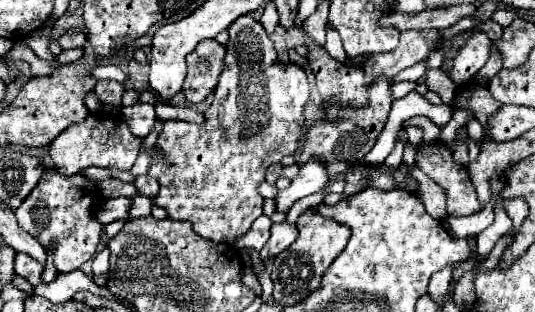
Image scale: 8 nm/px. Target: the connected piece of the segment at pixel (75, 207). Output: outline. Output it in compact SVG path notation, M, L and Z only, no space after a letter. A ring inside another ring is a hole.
M46 170L36 190L32 190L26 202L16 210L20 228L32 234L48 252L52 252L52 262L58 272L78 270L96 254L102 224L94 216L98 192L92 184L96 182L84 174L64 178L56 174L56 170ZM52 244L56 246L52 248Z

